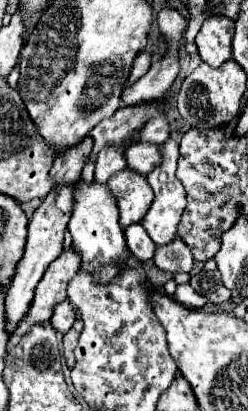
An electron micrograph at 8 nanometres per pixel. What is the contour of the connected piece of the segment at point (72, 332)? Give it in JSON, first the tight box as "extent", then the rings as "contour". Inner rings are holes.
{"extent":[62,320,82,368],"contour":[[[76,320],[74,326],[64,334],[62,346],[64,346],[64,358],[66,358],[68,368],[74,368],[74,348],[76,348],[76,344],[78,344],[80,332],[82,332],[82,320]]]}

